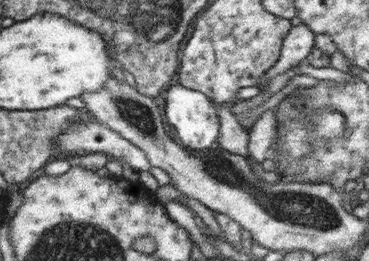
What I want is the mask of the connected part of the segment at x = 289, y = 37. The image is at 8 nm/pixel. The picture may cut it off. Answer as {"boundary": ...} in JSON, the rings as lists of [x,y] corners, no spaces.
{"boundary":[[[304,24],[291,27],[282,39],[280,60],[268,72],[264,72],[264,76],[259,78],[260,82],[268,83],[277,74],[281,74],[285,70],[297,66],[305,56],[308,56],[310,50],[314,48],[314,35]]]}

